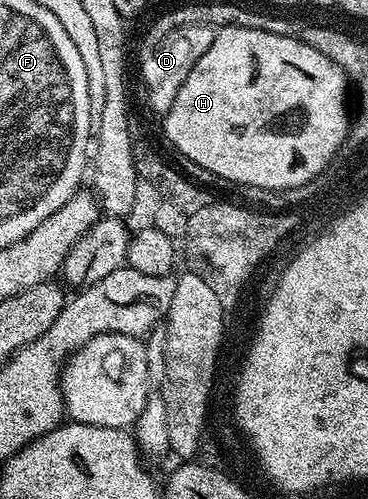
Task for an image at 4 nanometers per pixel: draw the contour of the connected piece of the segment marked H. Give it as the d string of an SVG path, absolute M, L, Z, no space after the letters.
M227 25L216 30L211 47L208 47L207 51L200 56L199 61L191 67L186 81L179 87L169 113L163 117L165 137L187 160L194 161L199 168L206 169L209 173L214 173L217 179L233 181L235 184L247 184L254 191L260 191L260 189L277 189L277 191L294 189L297 191L328 170L331 165L329 160L337 152L338 154L342 152L351 122L350 110L345 110L345 83L347 85L344 70L327 56L320 54L314 47L301 41L300 36L284 37L283 35L271 35L267 31Z

